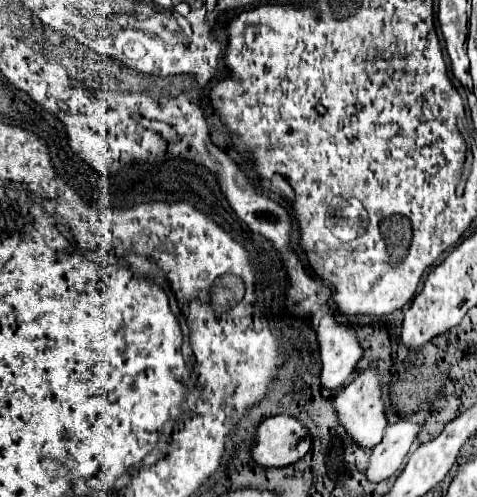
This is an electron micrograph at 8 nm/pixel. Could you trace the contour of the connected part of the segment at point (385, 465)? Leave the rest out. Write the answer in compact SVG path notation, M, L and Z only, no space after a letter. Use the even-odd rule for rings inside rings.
M401 419L385 429L383 441L373 447L367 477L369 481L383 481L397 473L401 467L405 455L409 453L409 447L421 433L421 425L413 423L411 419Z

